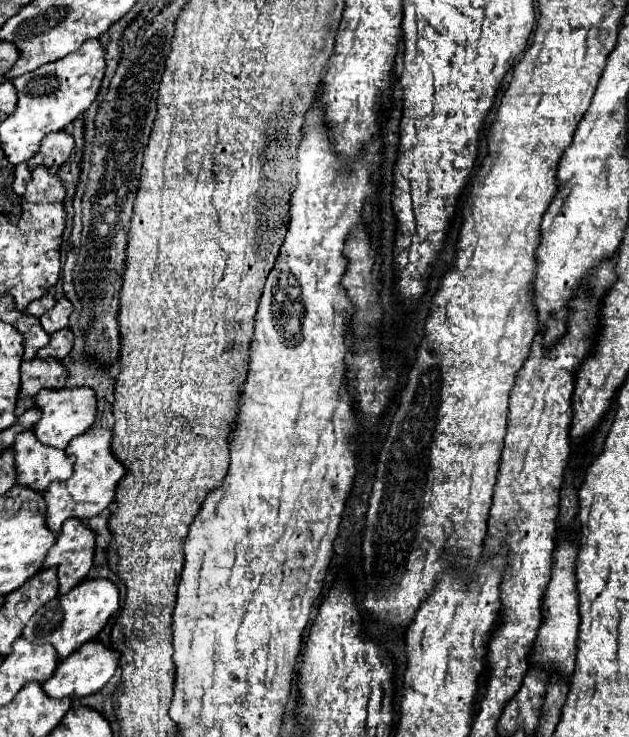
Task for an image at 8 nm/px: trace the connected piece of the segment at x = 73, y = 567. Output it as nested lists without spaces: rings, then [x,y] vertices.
[[[70,519],[62,525],[56,543],[46,555],[46,565],[42,569],[56,567],[60,593],[68,593],[76,587],[90,571],[94,557],[94,531],[90,531],[82,521]]]

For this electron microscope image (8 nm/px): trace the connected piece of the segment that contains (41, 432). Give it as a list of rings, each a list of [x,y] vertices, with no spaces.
[[[90,387],[42,391],[34,397],[34,405],[40,409],[42,415],[32,431],[40,443],[56,447],[56,449],[66,449],[66,445],[74,437],[86,433],[90,429],[90,425],[94,423],[94,415],[96,415],[96,395],[94,395],[94,389],[90,389]]]

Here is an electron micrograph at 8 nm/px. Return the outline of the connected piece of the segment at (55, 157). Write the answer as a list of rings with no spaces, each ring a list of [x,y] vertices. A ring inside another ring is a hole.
[[[50,133],[44,137],[38,155],[42,165],[46,167],[60,167],[62,163],[68,161],[70,153],[74,149],[74,139],[68,133]]]

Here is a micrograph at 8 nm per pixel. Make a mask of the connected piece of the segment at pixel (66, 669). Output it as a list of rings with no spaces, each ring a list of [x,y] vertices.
[[[90,641],[90,645],[84,645],[82,649],[78,649],[78,653],[70,655],[68,661],[62,661],[58,665],[58,669],[54,671],[54,677],[50,677],[50,681],[46,681],[46,685],[42,685],[42,687],[44,687],[46,695],[52,699],[68,697],[72,701],[78,701],[82,697],[98,693],[110,681],[110,677],[114,675],[116,667],[118,667],[118,659],[120,659],[118,651],[108,649],[108,647],[100,645],[98,641]]]

